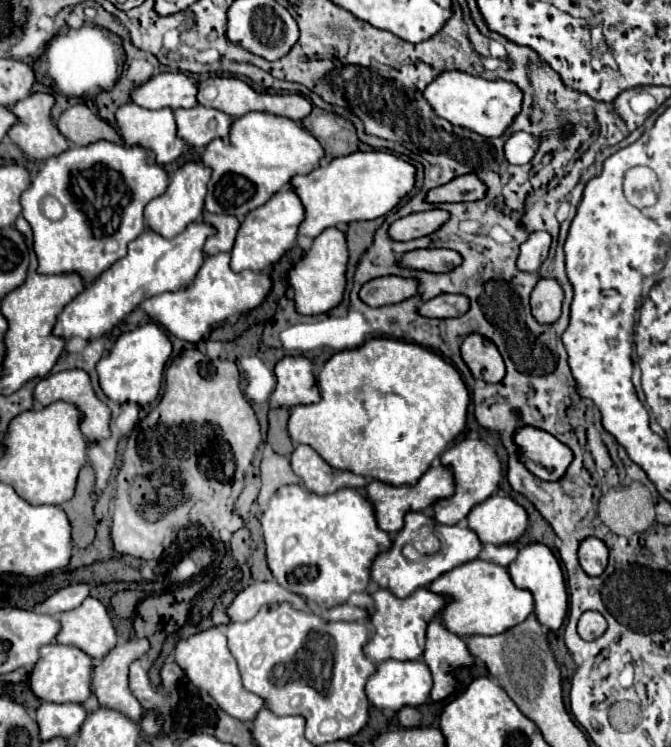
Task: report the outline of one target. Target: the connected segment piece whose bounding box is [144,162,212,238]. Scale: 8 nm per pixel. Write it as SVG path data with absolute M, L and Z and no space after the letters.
M186 162L182 168L178 168L172 174L166 192L162 196L154 198L152 202L148 202L148 206L144 208L144 220L146 220L148 228L156 230L156 234L160 234L164 238L174 238L188 224L196 222L204 212L206 184L210 180L210 174L212 174L212 170L208 170L206 166L202 166L198 162Z

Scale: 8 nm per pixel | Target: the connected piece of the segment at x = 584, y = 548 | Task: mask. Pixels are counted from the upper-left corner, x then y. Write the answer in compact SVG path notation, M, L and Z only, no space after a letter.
M584 538L578 546L578 560L588 576L600 576L608 564L608 548L598 538Z

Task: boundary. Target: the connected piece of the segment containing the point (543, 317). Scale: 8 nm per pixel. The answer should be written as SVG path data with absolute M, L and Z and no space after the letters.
M542 278L536 288L532 290L530 306L532 306L532 316L540 324L552 324L560 318L560 306L562 306L564 292L556 280Z

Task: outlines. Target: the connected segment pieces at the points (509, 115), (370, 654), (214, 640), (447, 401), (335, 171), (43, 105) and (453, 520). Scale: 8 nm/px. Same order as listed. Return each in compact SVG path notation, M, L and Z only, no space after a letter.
M446 70L444 74L438 74L424 88L424 98L436 116L480 136L500 136L520 112L522 104L522 92L516 84L504 80L484 80L460 70Z
M428 588L416 590L416 594L410 594L408 598L396 598L388 590L374 590L370 594L374 598L374 612L370 616L370 622L374 626L372 638L364 646L364 654L370 662L382 662L382 660L416 660L422 656L424 650L424 634L428 622L444 608L446 600L438 594L432 594Z
M212 626L208 630L196 632L196 634L188 636L188 638L180 638L176 642L176 648L174 648L174 658L176 658L178 666L184 670L186 680L190 684L194 684L196 688L208 692L216 700L216 704L224 712L228 712L230 716L250 722L250 720L254 720L258 710L264 706L264 700L260 696L248 692L242 686L242 678L240 678L236 660L232 658L230 650L228 650L226 634L222 632L222 628Z
M370 338L366 340L360 348L354 350L342 350L336 352L320 370L320 374L316 376L316 386L320 390L320 402L316 404L308 404L308 406L296 406L292 408L290 420L288 420L288 432L294 444L308 444L312 446L332 468L336 470L348 470L352 474L360 474L360 476L370 476L374 480L380 482L388 482L390 486L414 486L420 476L436 462L436 458L446 450L446 446L464 430L466 426L468 404L470 404L470 393L462 382L460 374L436 352L420 346L420 344L412 344L412 342L402 342L402 340L394 340L394 338Z
M372 150L334 158L332 162L314 168L310 174L294 176L290 180L290 186L298 194L306 210L298 234L316 238L322 230L330 226L386 216L400 202L400 198L414 188L414 174L416 168L412 164L396 158L390 152Z
M36 92L10 108L18 122L12 126L12 130L8 130L8 136L22 148L24 154L36 160L52 158L68 148L68 140L58 132L50 118L52 106L54 98L50 94Z
M466 438L458 444L454 444L452 448L448 448L442 456L440 456L440 464L452 470L454 476L454 496L448 498L448 504L445 506L445 499L438 500L432 508L434 508L434 518L440 524L460 524L466 520L468 512L484 502L488 496L492 496L498 490L500 478L502 478L502 468L498 462L498 456L494 452L492 446L488 446L484 440L472 440Z

